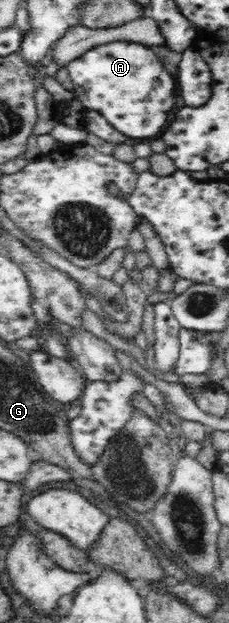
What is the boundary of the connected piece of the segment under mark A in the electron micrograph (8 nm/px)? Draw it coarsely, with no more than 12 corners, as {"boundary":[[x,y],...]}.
{"boundary":[[121,40],[67,64],[75,98],[121,136],[176,114],[157,51]]}

